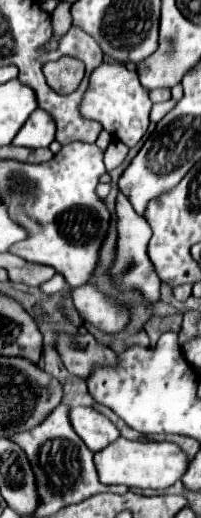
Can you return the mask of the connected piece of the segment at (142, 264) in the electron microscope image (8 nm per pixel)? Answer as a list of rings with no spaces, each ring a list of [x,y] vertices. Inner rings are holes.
[[[119,193],[117,197],[117,229],[119,229],[119,243],[117,243],[117,261],[111,269],[111,275],[121,285],[121,291],[125,289],[141,289],[149,301],[159,301],[159,277],[155,275],[155,269],[147,257],[147,241],[151,237],[151,229],[147,227],[147,221],[135,213],[129,199]]]

